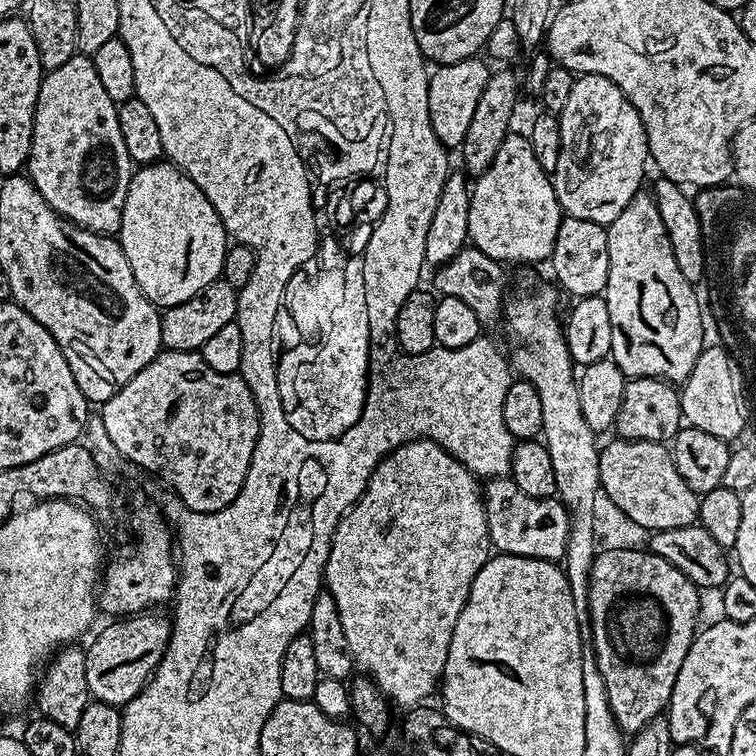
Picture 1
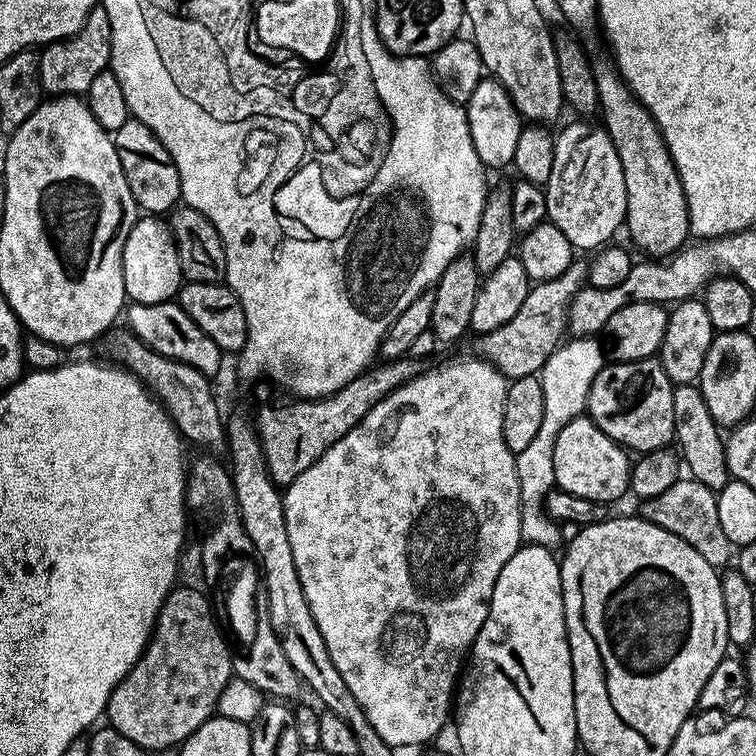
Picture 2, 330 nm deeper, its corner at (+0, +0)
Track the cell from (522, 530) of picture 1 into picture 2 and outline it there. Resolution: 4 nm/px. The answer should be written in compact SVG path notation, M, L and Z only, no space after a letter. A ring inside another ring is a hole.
M682 476L665 493L643 501L640 508L639 515L689 542L712 568L720 570L729 565L734 546L723 533L722 522L719 521L717 493L710 491L708 487L692 477Z

